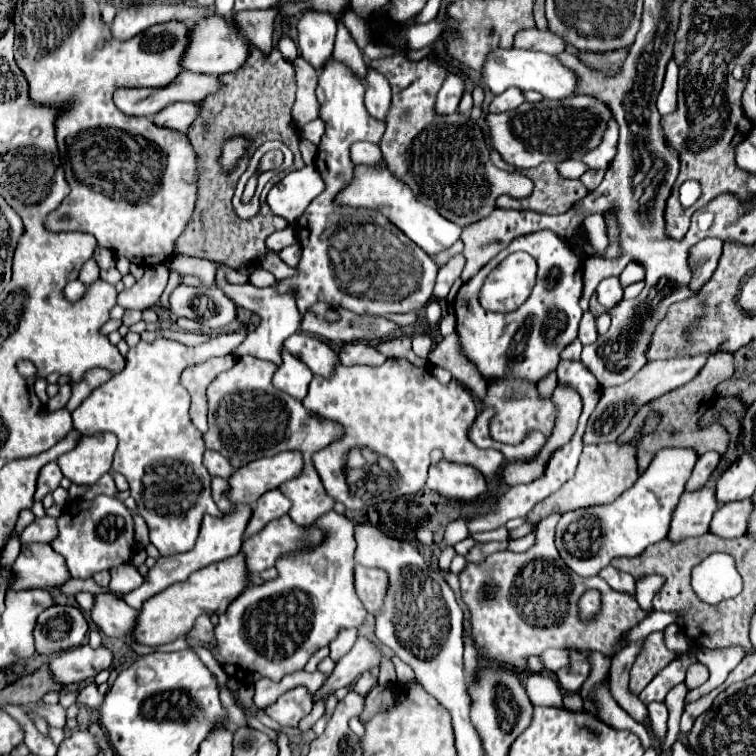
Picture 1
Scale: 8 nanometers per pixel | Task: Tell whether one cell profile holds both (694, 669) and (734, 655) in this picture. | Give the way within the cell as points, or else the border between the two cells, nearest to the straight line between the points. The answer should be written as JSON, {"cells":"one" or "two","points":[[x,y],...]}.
{"cells":"two","points":[[688,689],[702,686],[710,676],[707,666],[695,660]]}

